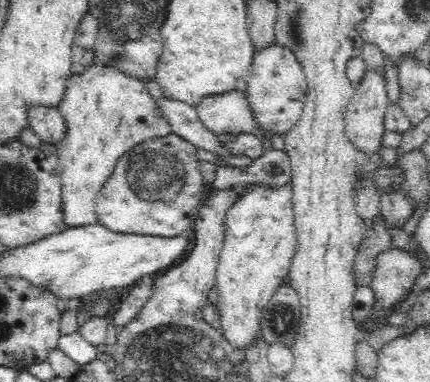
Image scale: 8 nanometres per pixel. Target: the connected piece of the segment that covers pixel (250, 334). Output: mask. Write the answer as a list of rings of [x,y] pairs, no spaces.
[[[292,182],[285,186],[269,188],[255,186],[250,192],[240,195],[225,217],[224,244],[218,260],[216,283],[219,299],[216,313],[219,314],[221,330],[231,346],[246,350],[255,342],[260,330],[262,310],[277,292],[277,289],[287,283],[291,259],[295,252],[296,234],[294,214],[292,209]]]

